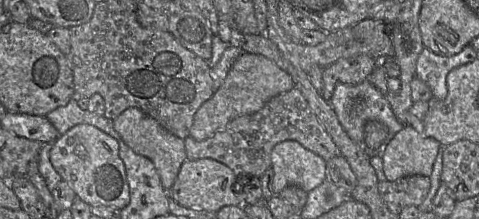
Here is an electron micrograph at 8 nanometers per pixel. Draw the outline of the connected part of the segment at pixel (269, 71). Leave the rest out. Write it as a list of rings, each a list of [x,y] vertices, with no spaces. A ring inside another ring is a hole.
[[[243,52],[232,65],[220,88],[194,115],[190,136],[202,141],[223,130],[233,119],[259,112],[273,97],[295,88],[291,76],[269,58]]]

